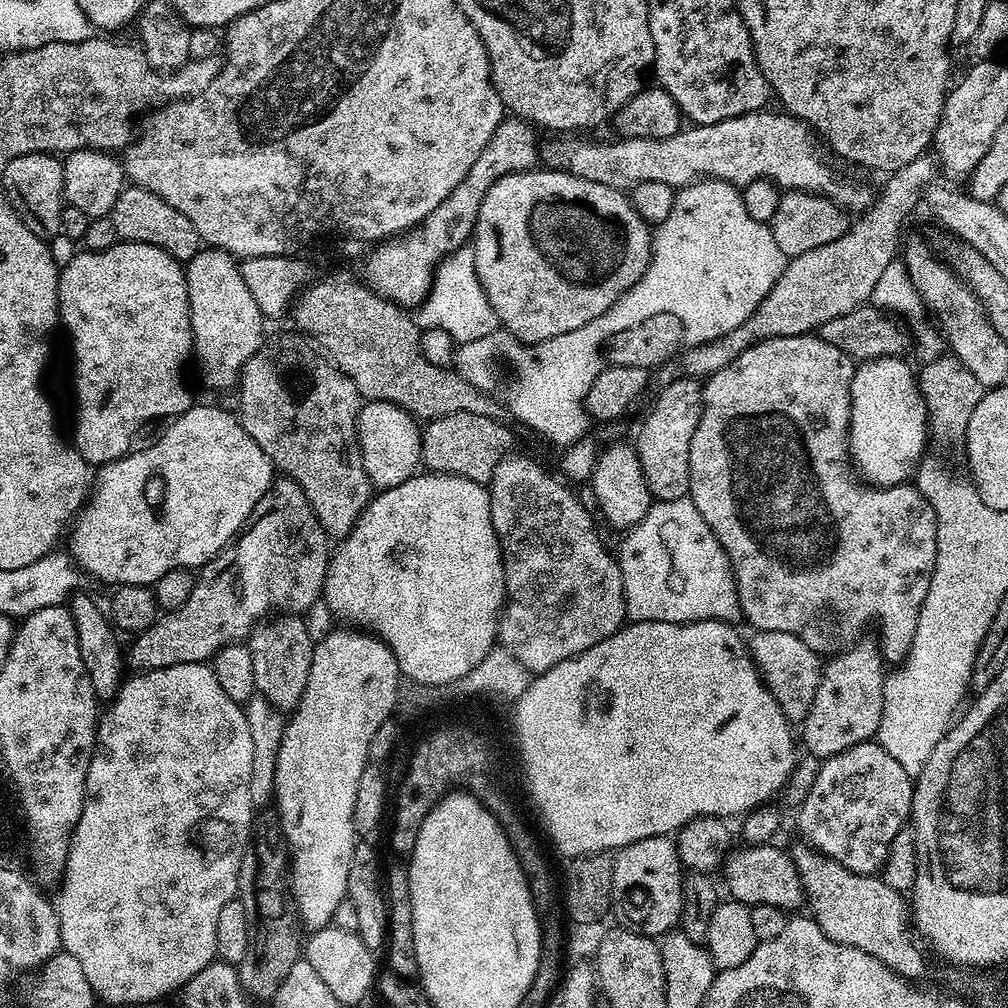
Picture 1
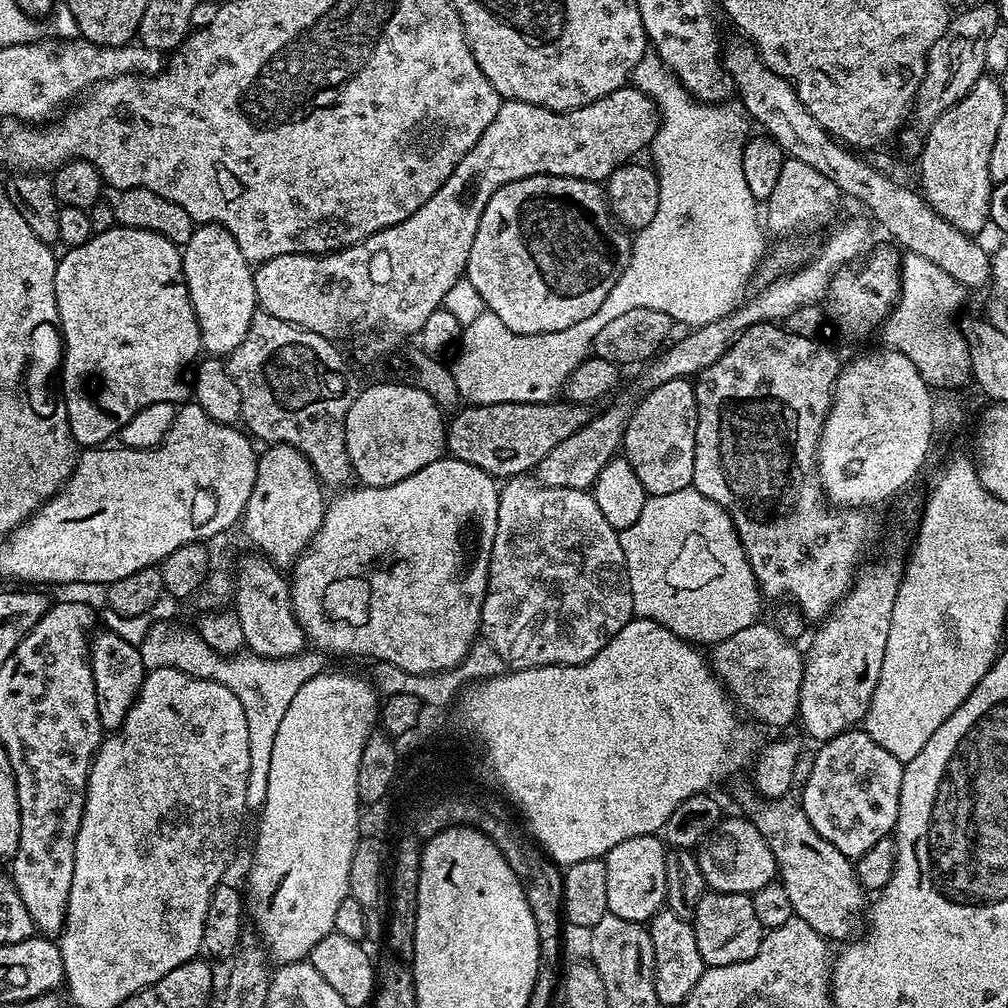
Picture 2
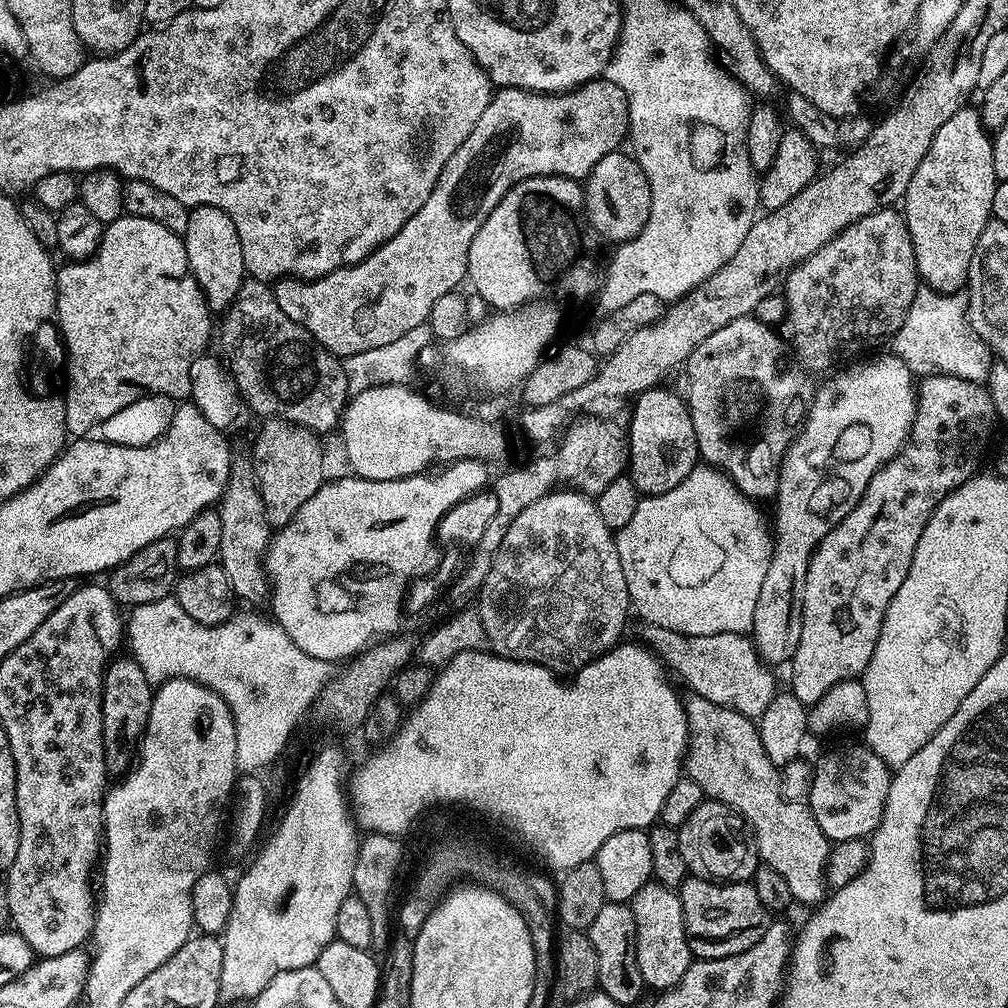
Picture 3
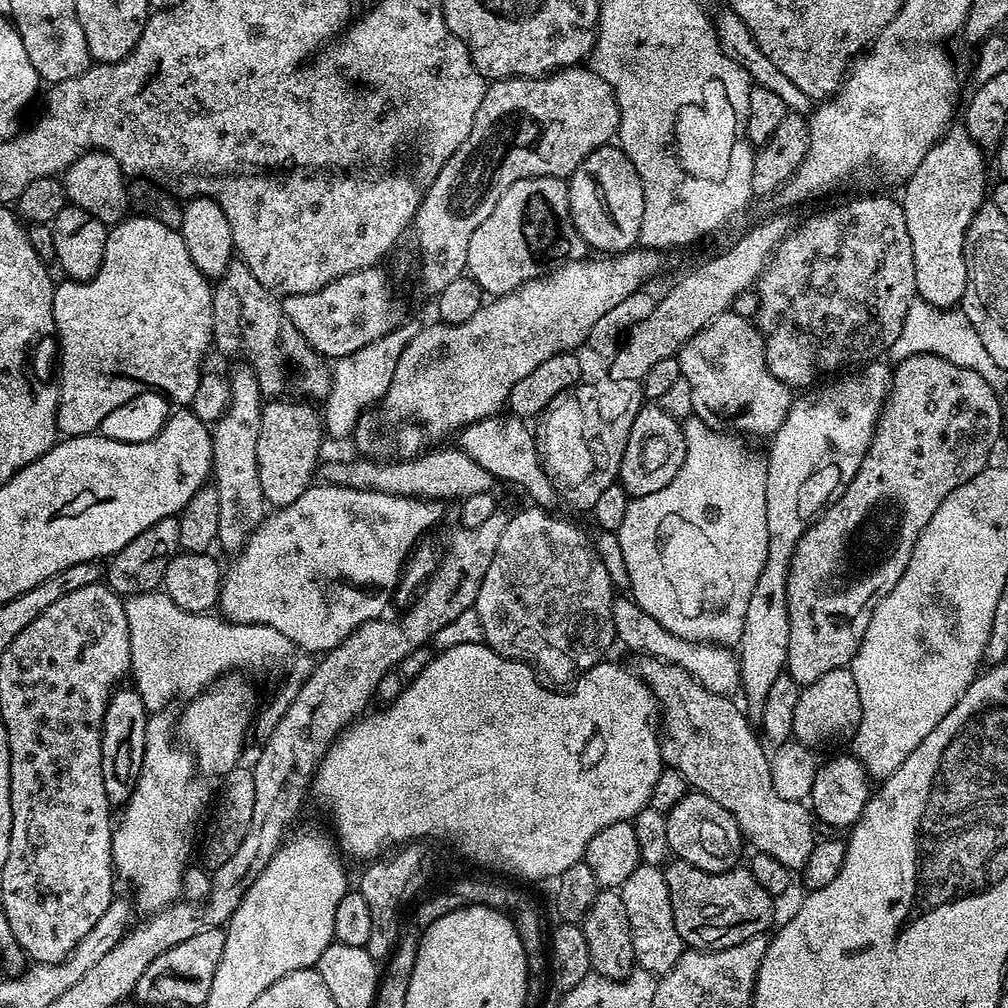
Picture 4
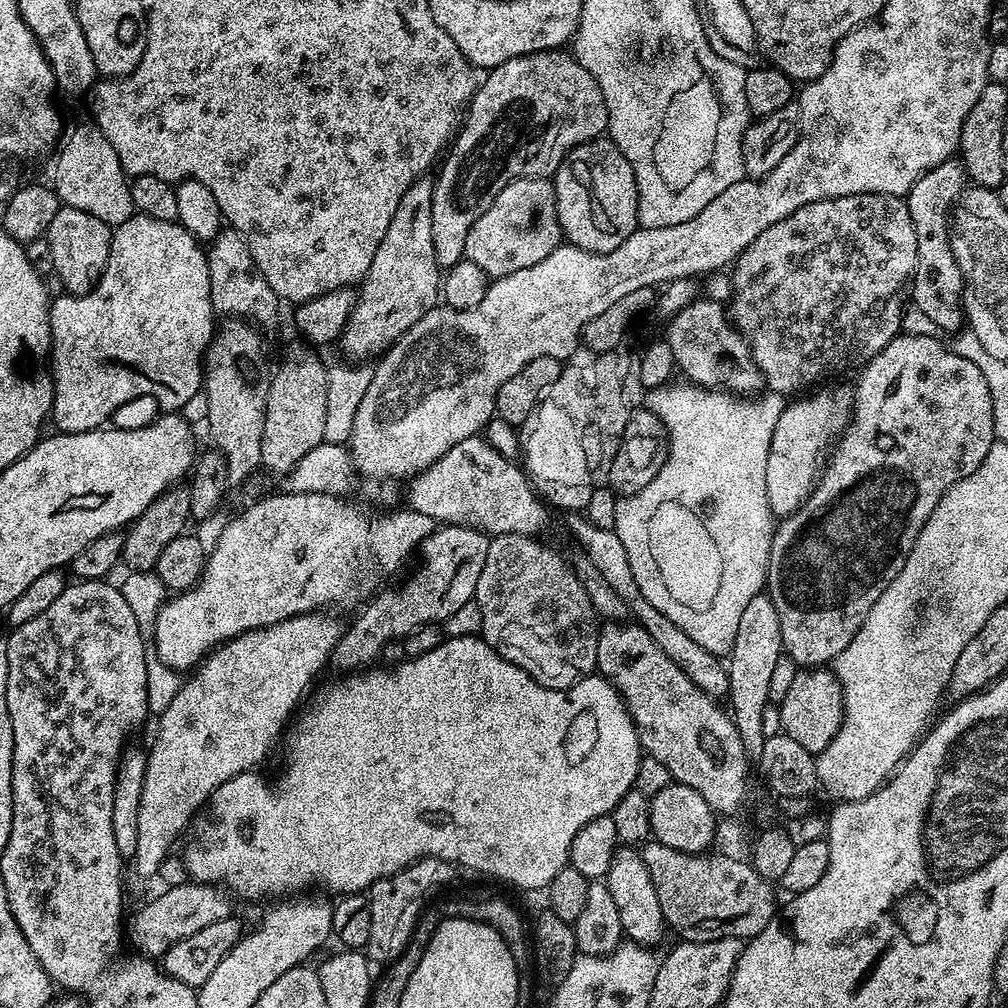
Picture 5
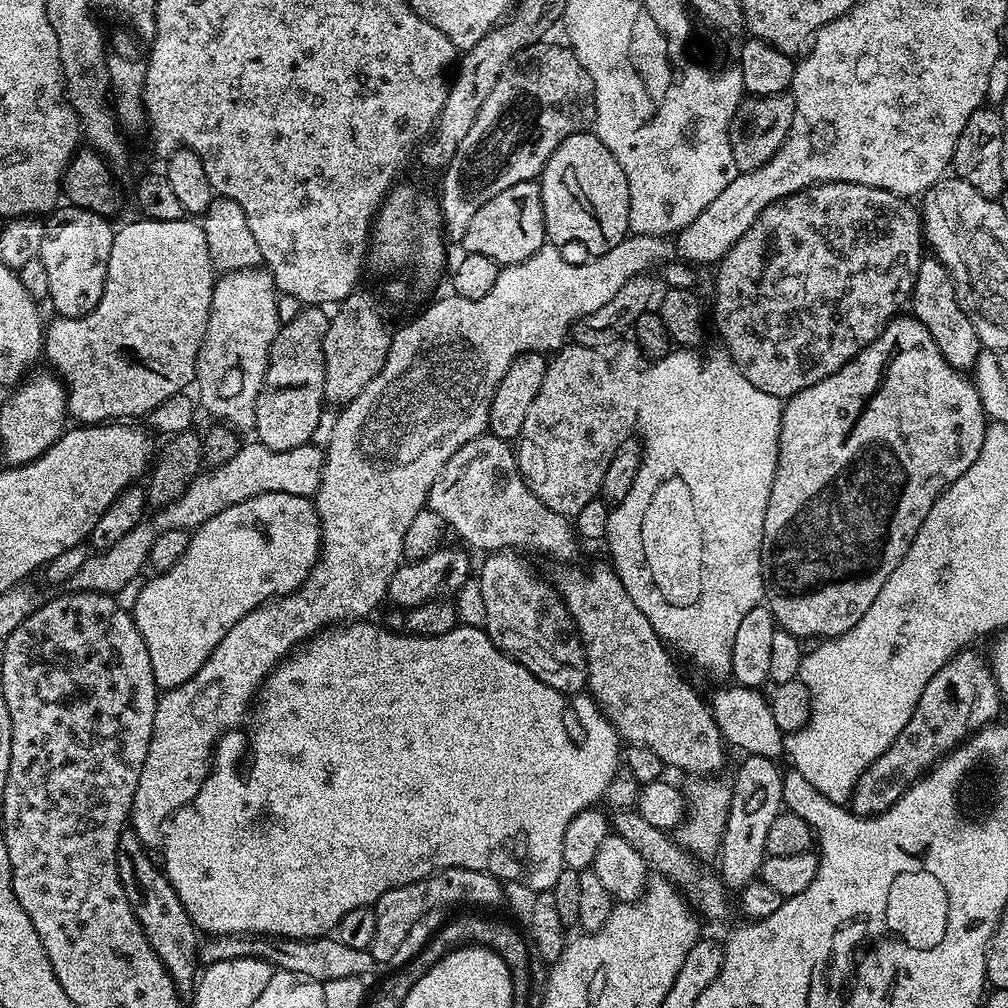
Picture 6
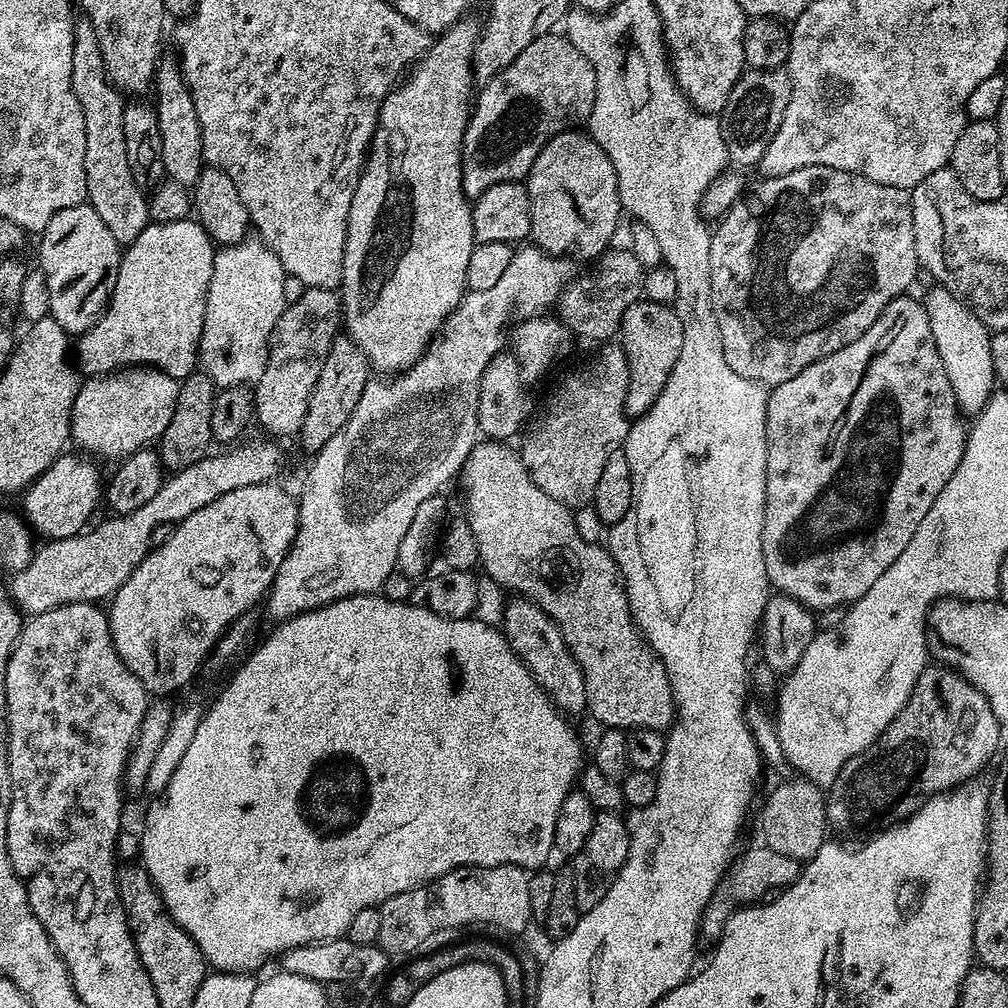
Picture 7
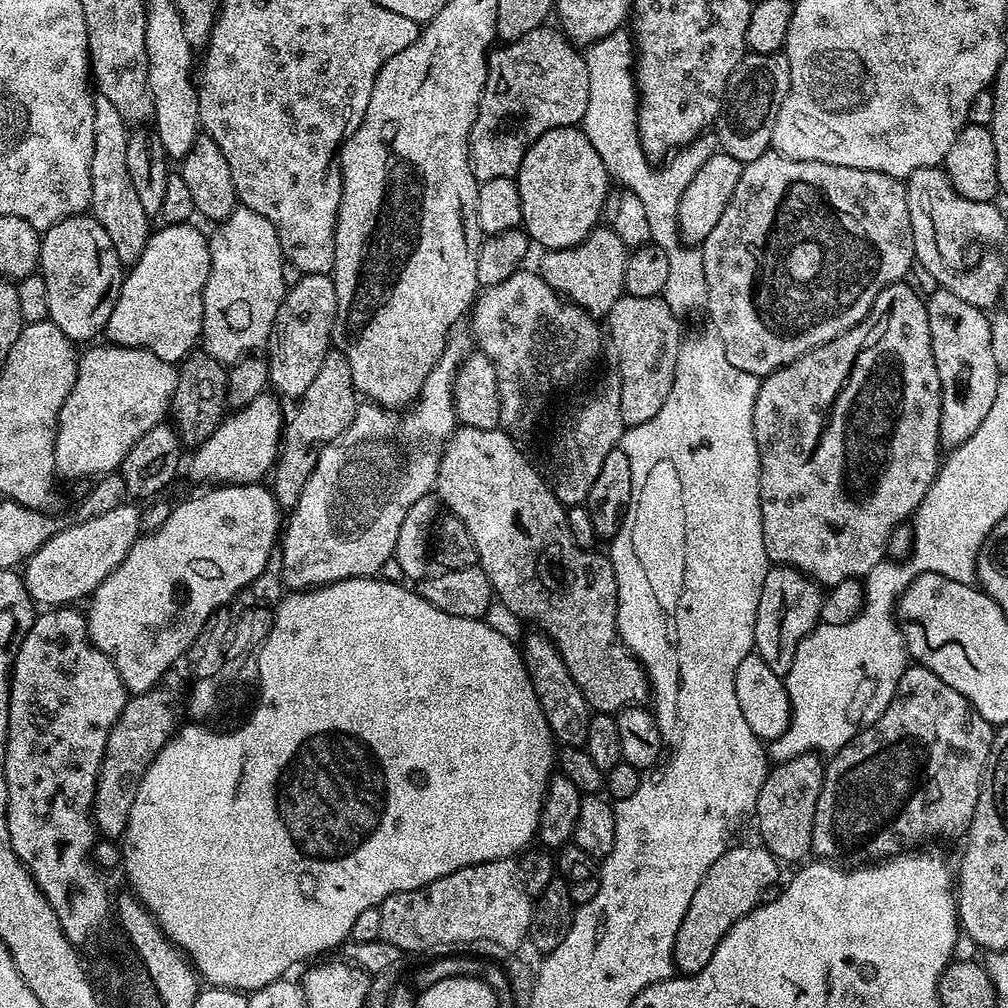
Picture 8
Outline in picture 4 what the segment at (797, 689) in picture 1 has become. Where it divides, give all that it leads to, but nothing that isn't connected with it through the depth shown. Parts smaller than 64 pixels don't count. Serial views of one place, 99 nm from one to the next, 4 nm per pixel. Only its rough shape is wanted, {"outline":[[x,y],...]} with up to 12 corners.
{"outline":[[615,597],[616,640],[733,695],[737,653],[670,634],[631,597]]}

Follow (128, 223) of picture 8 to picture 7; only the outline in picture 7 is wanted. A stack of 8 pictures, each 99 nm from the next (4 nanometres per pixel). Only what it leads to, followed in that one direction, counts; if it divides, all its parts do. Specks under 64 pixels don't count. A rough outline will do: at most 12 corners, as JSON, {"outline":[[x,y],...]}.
{"outline":[[75,21],[87,203],[121,247],[150,222],[126,156],[126,100]]}

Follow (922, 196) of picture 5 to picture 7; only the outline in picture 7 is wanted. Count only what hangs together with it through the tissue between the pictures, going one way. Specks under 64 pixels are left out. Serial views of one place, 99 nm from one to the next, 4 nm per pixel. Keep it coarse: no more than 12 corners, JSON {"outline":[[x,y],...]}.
{"outline":[[948,288],[922,303],[956,407],[975,417],[998,384],[993,333]]}

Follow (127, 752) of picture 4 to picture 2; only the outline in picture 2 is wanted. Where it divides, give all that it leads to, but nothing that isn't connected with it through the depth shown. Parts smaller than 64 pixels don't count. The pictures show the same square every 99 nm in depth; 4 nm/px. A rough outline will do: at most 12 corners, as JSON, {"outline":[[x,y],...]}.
{"outline":[[116,632],[91,637],[100,727],[126,722],[146,669],[140,649]]}

